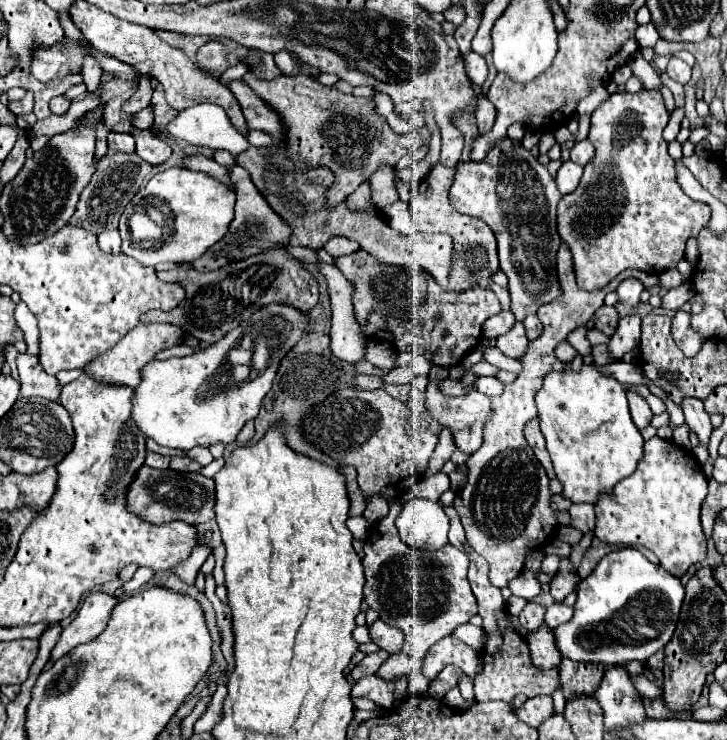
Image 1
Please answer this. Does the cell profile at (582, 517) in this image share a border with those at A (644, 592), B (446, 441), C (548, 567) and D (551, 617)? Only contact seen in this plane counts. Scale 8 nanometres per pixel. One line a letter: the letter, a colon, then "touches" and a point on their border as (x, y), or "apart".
A: apart
B: apart
C: apart
D: apart

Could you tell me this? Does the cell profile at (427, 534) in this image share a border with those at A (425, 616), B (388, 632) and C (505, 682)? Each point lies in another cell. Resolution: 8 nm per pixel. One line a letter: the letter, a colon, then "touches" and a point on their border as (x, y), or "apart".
A: touches (399, 535)
B: apart
C: touches (449, 524)

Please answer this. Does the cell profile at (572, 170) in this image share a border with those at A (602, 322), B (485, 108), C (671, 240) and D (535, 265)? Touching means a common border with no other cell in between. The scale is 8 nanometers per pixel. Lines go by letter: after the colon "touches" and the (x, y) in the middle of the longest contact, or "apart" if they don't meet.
A: apart
B: apart
C: touches (577, 185)
D: touches (557, 187)

